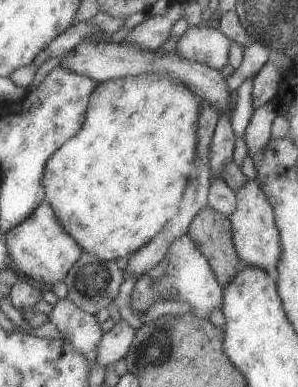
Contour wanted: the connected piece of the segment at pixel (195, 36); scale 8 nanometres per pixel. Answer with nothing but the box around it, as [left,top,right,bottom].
[175,23,231,70]

